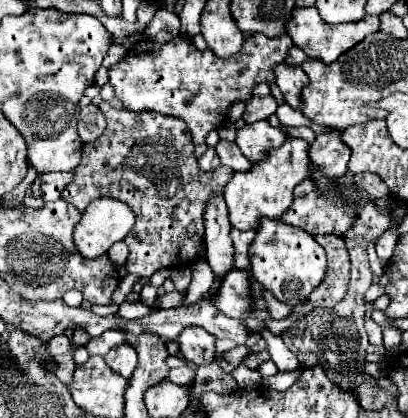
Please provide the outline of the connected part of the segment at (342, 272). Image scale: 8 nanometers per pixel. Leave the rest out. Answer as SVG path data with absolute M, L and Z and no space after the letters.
M316 235L314 237L328 255L328 275L318 289L312 291L310 303L316 307L332 307L344 299L350 281L350 257L342 237Z

